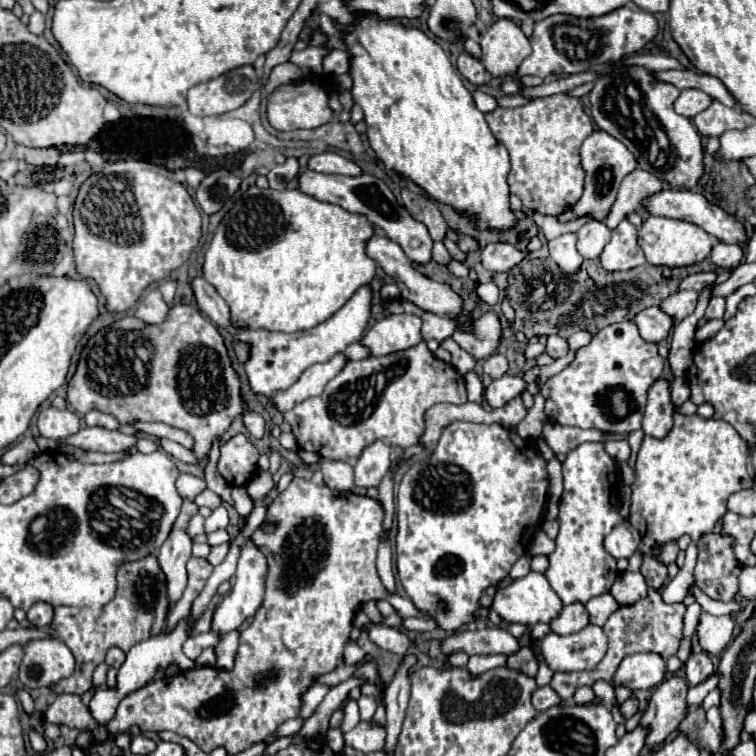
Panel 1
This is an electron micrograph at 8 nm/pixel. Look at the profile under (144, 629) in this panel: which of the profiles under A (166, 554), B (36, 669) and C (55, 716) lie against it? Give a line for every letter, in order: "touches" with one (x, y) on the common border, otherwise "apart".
A: touches (165, 579)
B: touches (72, 655)
C: touches (70, 693)

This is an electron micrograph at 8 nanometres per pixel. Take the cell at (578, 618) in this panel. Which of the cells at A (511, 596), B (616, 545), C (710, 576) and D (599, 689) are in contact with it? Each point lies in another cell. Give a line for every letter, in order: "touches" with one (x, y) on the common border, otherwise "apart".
A: touches (556, 614)
B: apart
C: apart
D: apart

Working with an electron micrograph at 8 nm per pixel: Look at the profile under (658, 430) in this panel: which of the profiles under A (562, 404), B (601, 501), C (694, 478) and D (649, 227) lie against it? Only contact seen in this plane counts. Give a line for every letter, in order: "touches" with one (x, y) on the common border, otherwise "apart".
A: touches (646, 401)
B: apart
C: touches (666, 432)
D: apart

